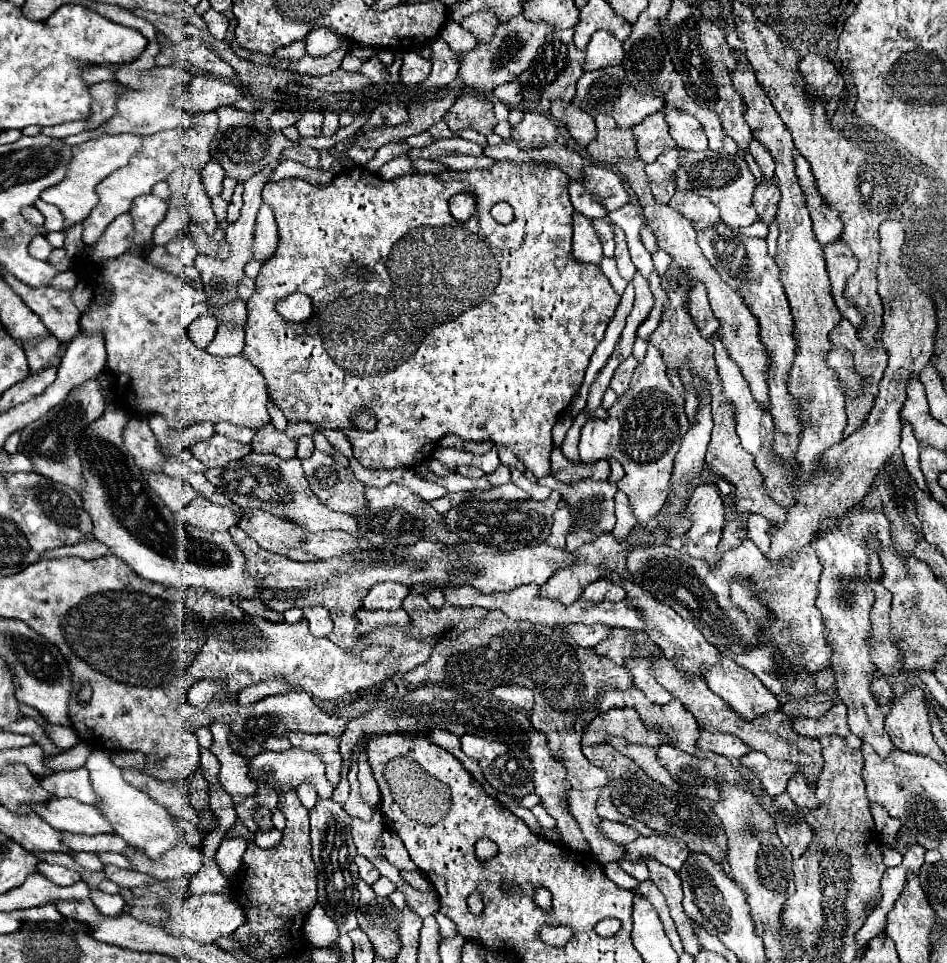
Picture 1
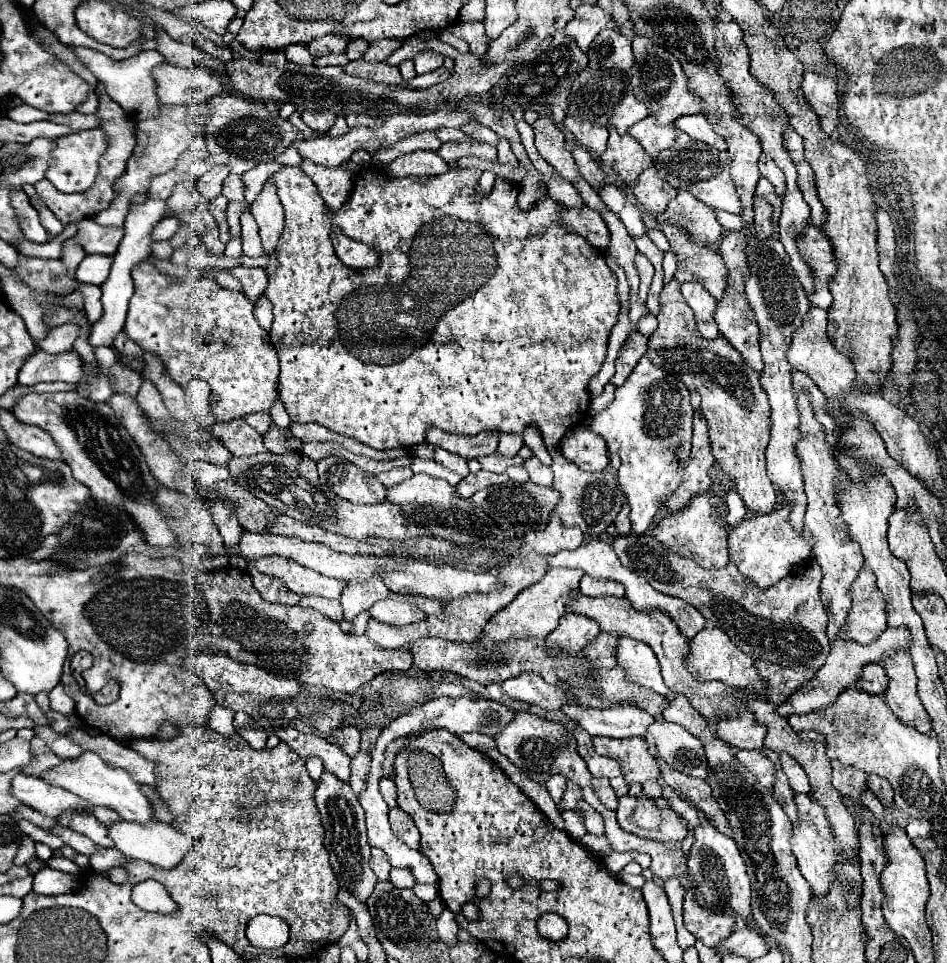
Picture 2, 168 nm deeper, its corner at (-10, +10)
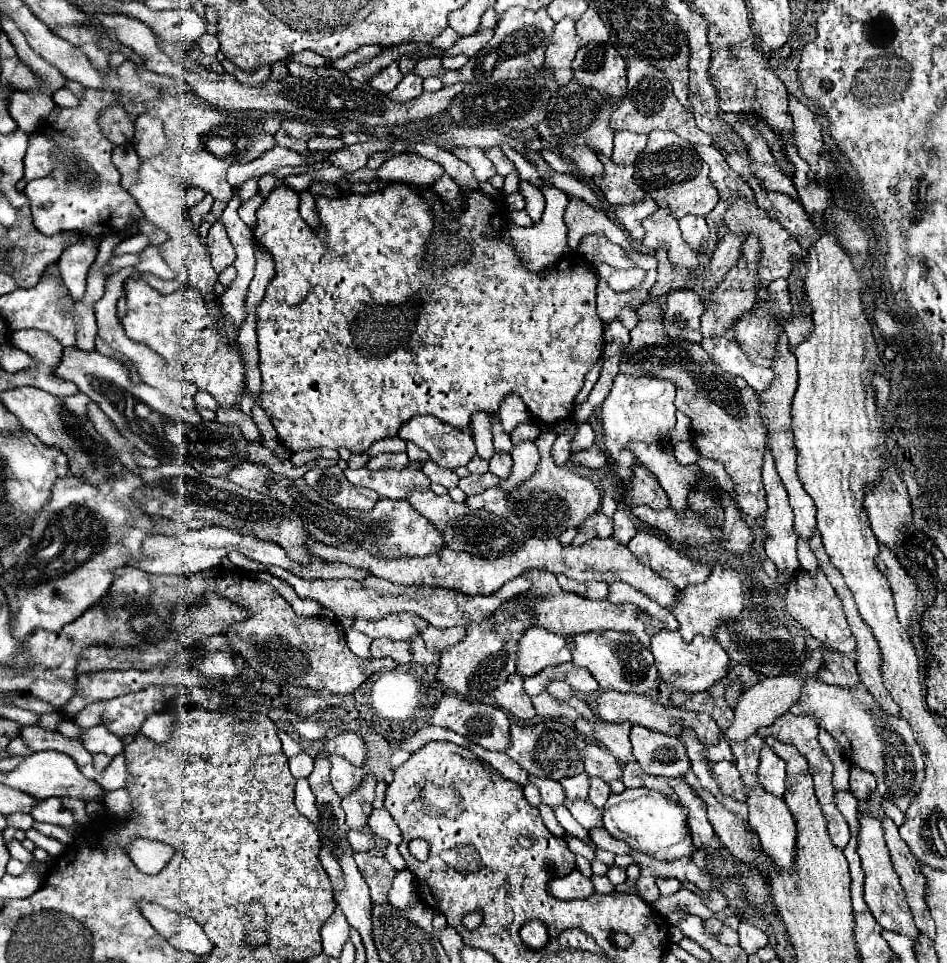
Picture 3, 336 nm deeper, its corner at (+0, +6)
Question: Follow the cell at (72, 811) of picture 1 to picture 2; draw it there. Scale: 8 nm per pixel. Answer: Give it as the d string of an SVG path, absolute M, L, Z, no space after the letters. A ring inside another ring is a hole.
M17 774L13 778L11 794L43 816L55 818L71 808L93 812L93 806L89 802L77 798L75 794L69 794L67 790L59 790L57 786L47 786L47 782L41 782L41 778L33 778L27 774Z

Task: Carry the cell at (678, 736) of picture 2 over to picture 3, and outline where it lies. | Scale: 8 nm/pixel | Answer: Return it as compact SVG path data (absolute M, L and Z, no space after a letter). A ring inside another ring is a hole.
M643 726L631 728L633 756L647 774L685 778L691 768L687 750L677 736L661 734Z

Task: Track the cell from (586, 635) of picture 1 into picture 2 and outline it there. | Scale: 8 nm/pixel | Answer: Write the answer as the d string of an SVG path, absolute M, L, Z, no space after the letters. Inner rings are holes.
M563 614L559 626L545 638L545 648L551 654L579 654L599 634L597 622L579 614Z

